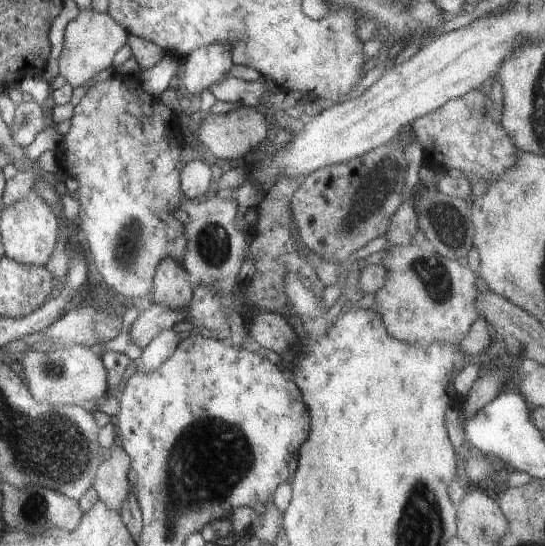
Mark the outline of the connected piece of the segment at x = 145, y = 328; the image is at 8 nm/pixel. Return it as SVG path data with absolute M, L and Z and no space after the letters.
M152 305L131 325L130 337L138 347L145 348L156 336L171 331L173 324L184 321L185 315Z

